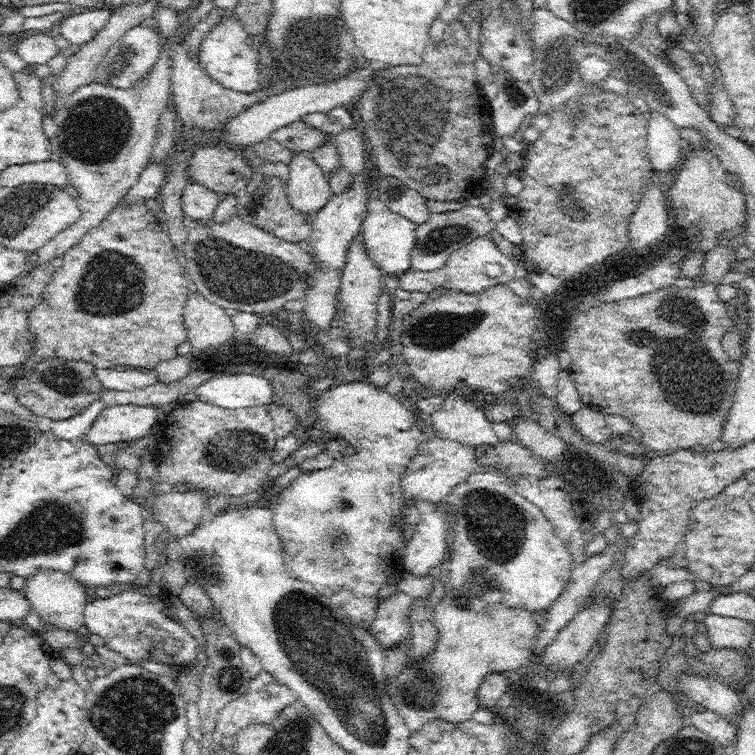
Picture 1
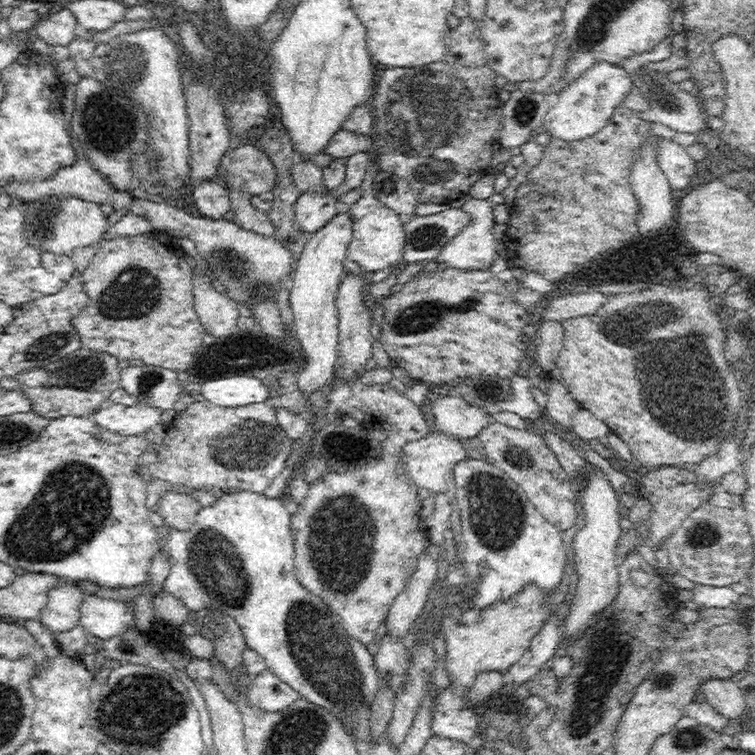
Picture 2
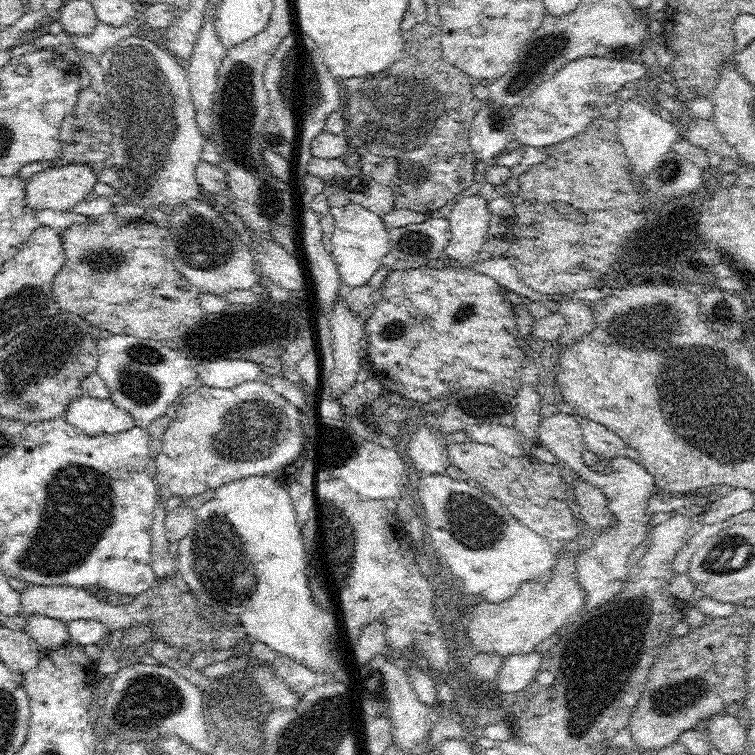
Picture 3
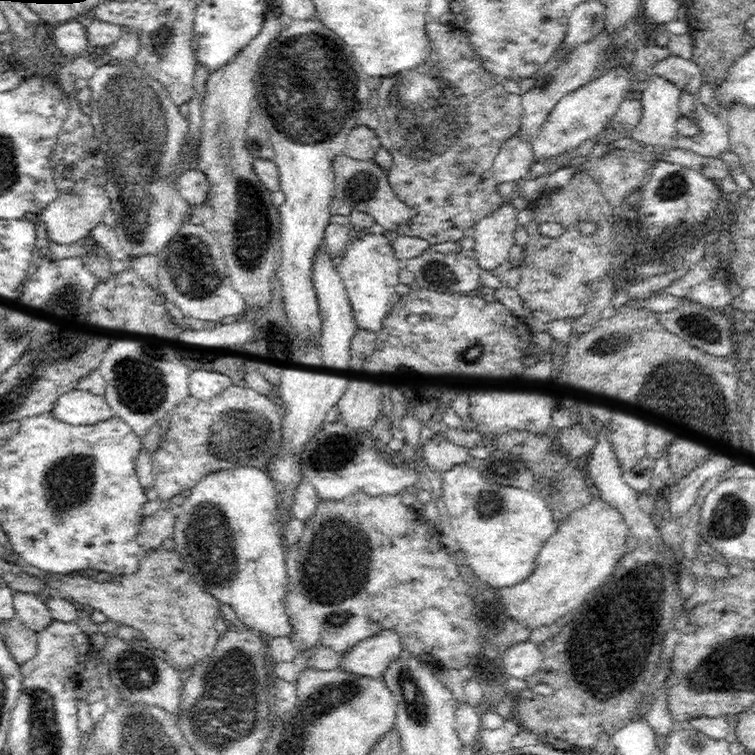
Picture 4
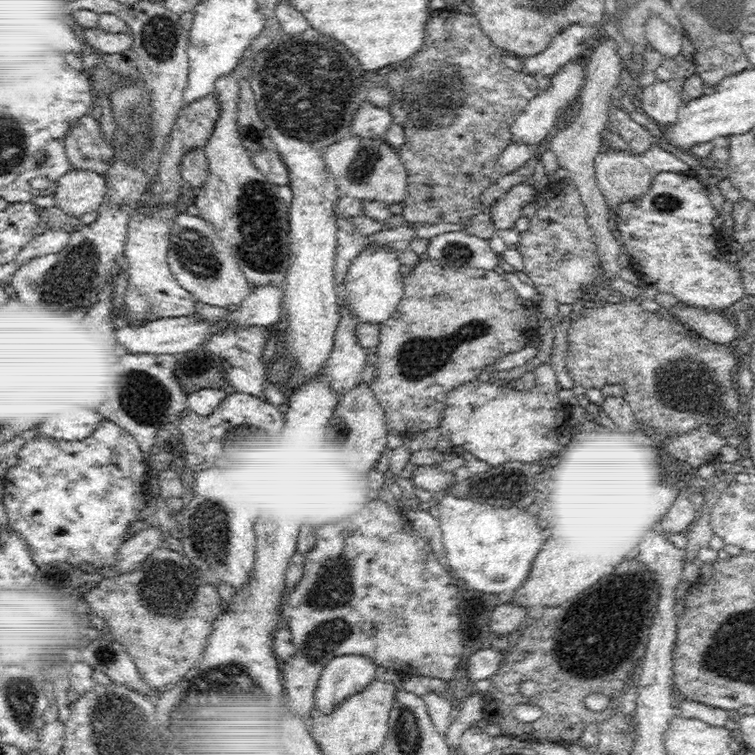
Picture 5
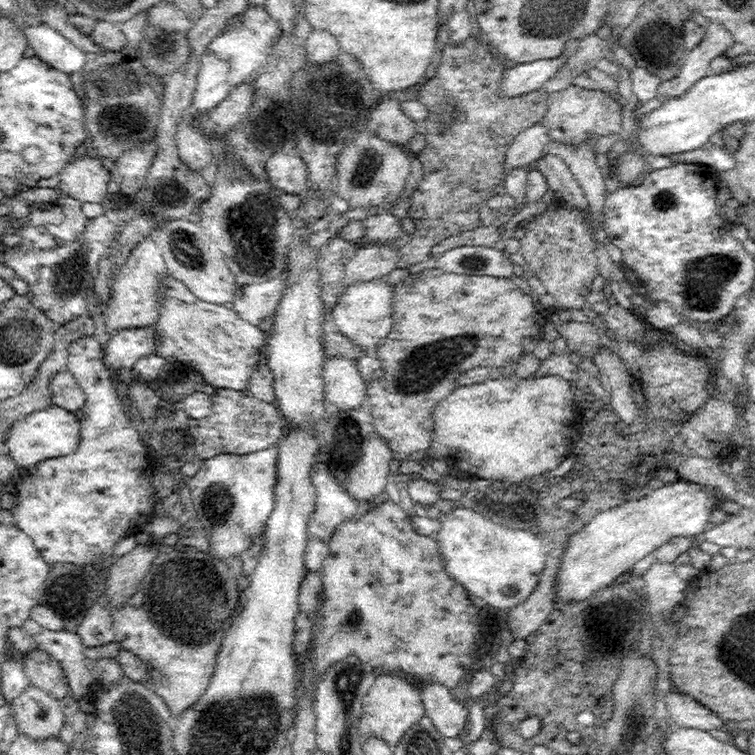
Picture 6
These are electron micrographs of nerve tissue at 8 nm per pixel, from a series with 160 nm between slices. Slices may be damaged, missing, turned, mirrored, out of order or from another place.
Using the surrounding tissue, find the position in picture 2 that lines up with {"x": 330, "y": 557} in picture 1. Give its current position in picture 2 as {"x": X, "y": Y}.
{"x": 339, "y": 555}

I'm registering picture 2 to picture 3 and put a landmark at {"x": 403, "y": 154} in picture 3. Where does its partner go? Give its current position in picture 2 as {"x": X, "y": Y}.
{"x": 432, "y": 150}

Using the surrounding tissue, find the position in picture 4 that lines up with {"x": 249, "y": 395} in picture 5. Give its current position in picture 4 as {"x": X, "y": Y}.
{"x": 244, "y": 383}

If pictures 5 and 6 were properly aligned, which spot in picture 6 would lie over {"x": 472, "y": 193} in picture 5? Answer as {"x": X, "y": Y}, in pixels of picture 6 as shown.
{"x": 479, "y": 203}

